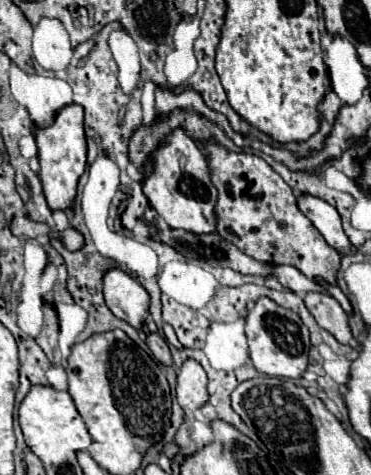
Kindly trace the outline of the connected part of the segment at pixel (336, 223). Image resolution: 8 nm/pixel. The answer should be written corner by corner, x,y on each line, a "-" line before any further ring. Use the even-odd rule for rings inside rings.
299,194
297,206
335,250
339,250
341,254
349,254
351,244
341,228
339,214
331,204
327,204
325,200
321,200
317,196
311,196
311,194

